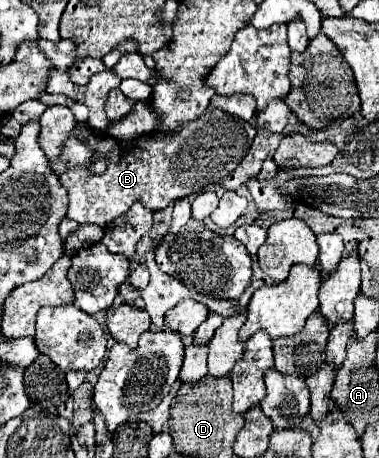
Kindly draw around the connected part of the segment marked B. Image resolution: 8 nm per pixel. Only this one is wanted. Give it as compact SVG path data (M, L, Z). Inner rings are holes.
M206 111L174 135L150 133L132 141L118 141L104 133L92 133L86 141L96 149L94 159L108 159L108 169L102 175L90 175L86 165L74 167L60 177L70 199L66 217L80 225L90 223L106 227L118 219L118 215L126 213L136 201L150 211L162 211L170 201L194 195L228 177L248 153L254 135L256 129L250 123L226 115L224 111Z

